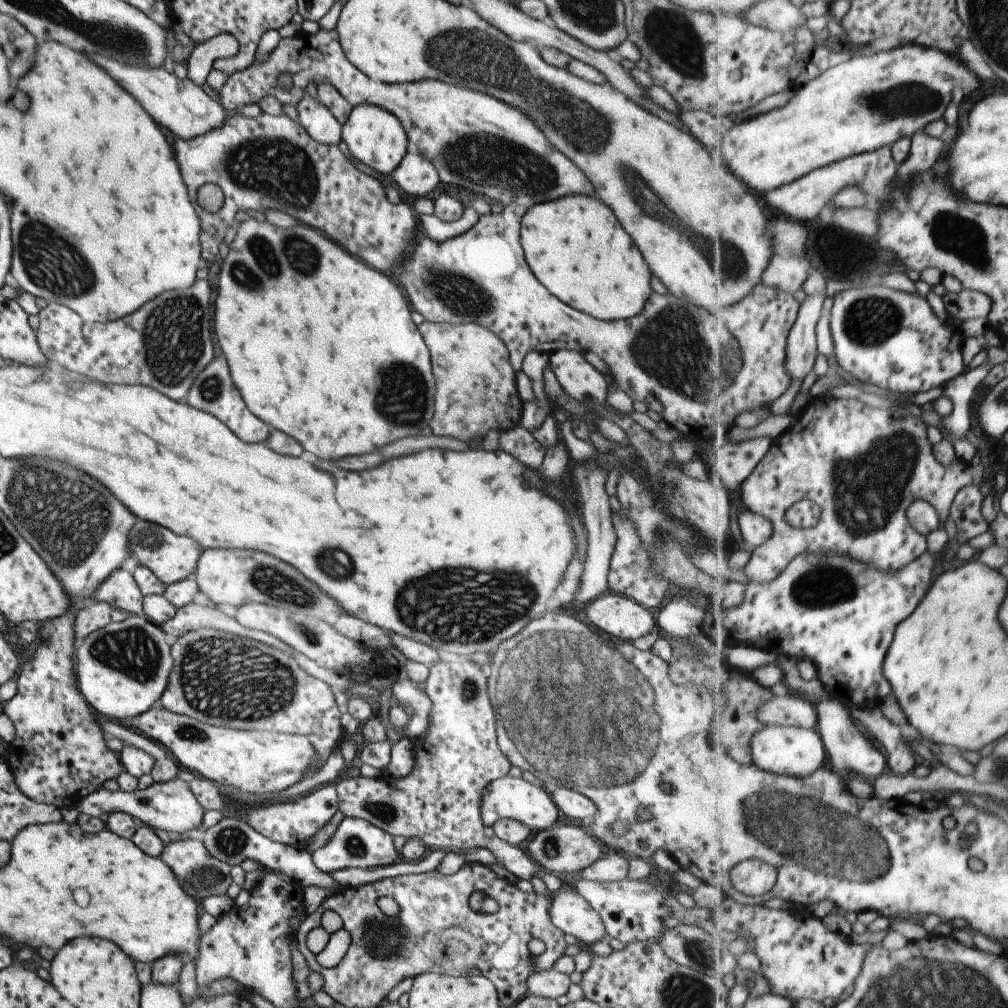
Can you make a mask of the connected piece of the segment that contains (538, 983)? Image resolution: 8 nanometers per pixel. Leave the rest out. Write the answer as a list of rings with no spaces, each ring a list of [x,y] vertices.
[[[552,968],[531,973],[525,984],[527,985],[527,994],[557,999],[567,994],[571,983],[568,975],[557,972]]]

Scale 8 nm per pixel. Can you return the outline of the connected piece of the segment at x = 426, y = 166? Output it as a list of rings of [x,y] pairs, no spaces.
[[[410,144],[402,163],[388,175],[373,174],[376,178],[400,186],[408,196],[426,197],[440,184],[435,165],[415,145]]]

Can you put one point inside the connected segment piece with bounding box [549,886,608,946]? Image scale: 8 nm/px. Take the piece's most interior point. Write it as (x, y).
(569, 912)

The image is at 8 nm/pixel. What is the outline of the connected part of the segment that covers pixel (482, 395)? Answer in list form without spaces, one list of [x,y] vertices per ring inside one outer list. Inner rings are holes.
[[[425,321],[418,325],[428,346],[436,380],[436,412],[430,422],[438,436],[462,442],[482,441],[490,430],[515,428],[521,422],[524,402],[517,390],[517,370],[510,363],[504,342],[477,323],[446,324]]]

